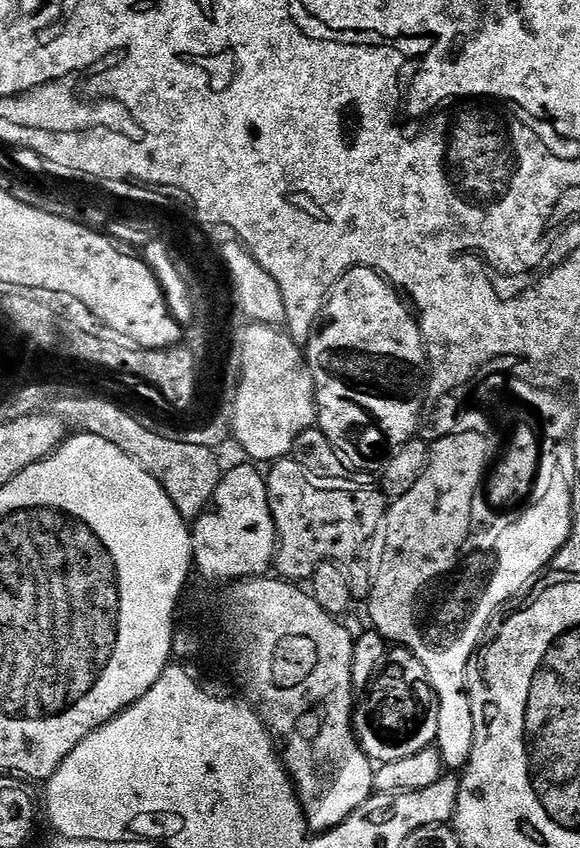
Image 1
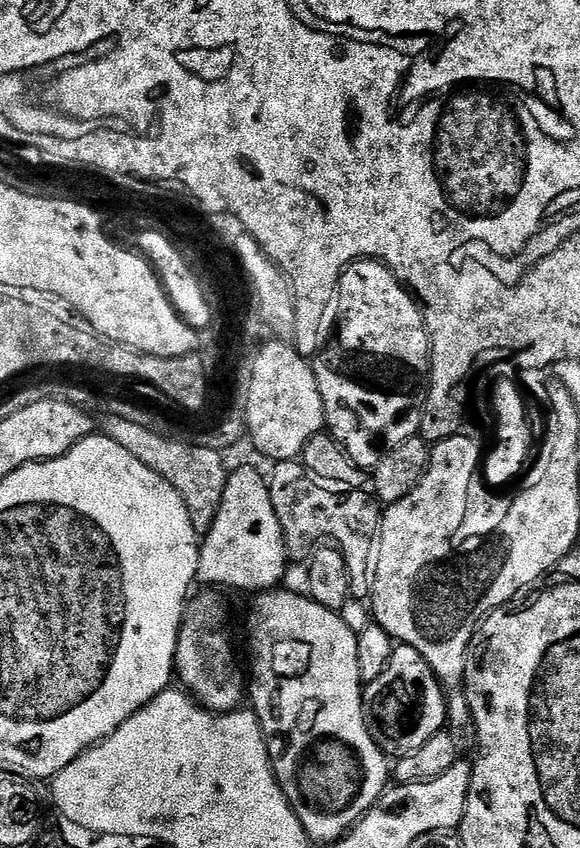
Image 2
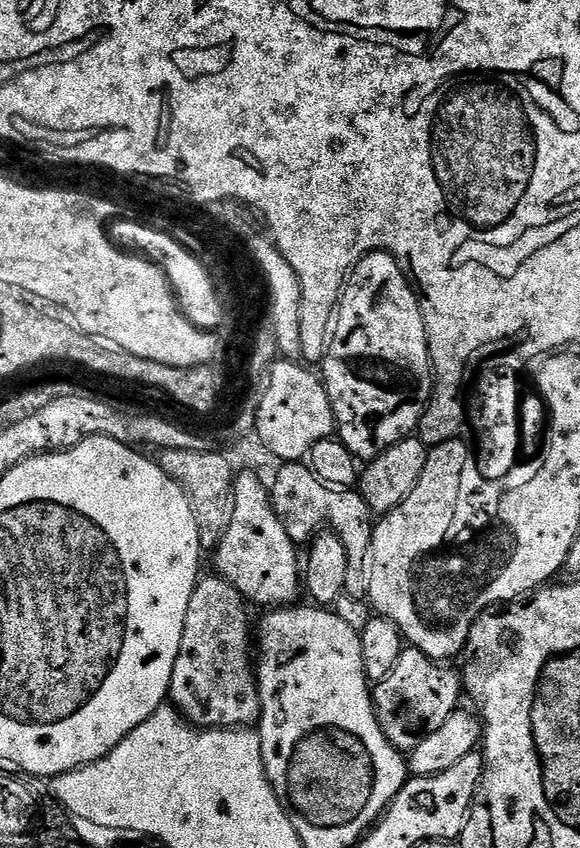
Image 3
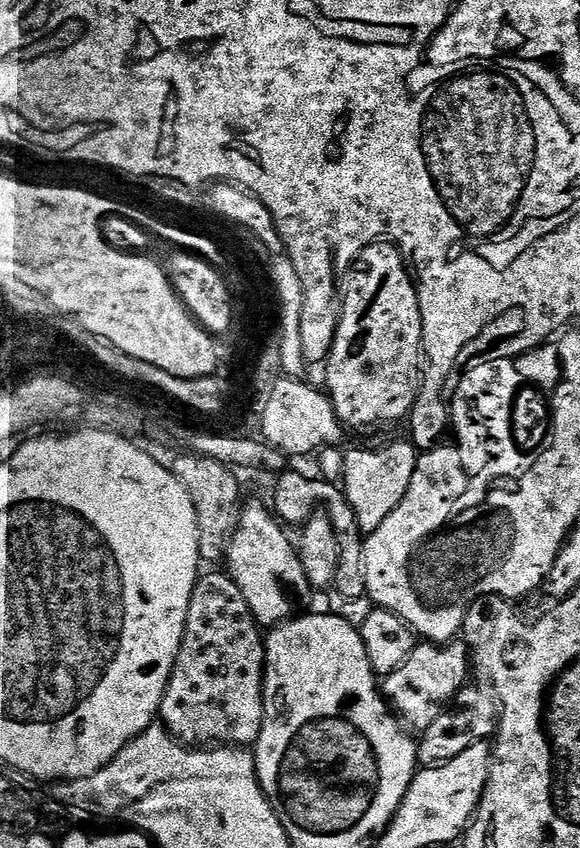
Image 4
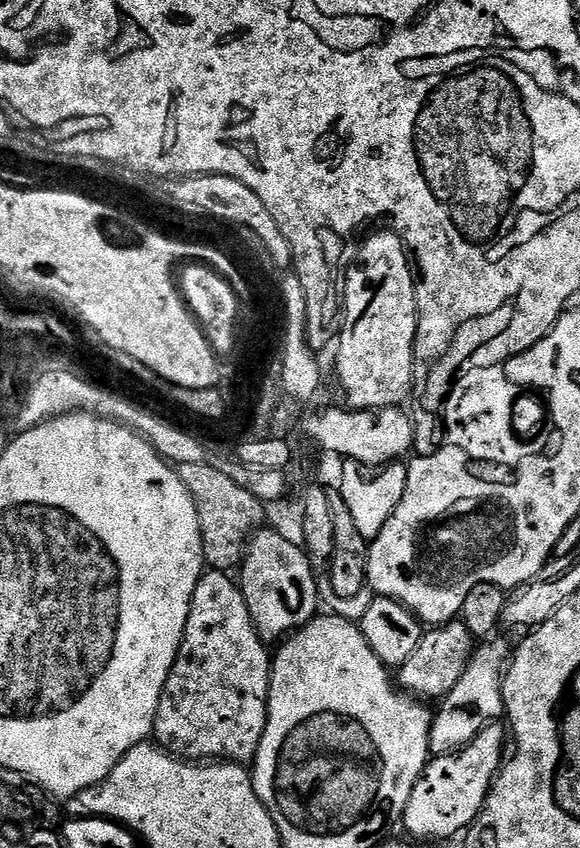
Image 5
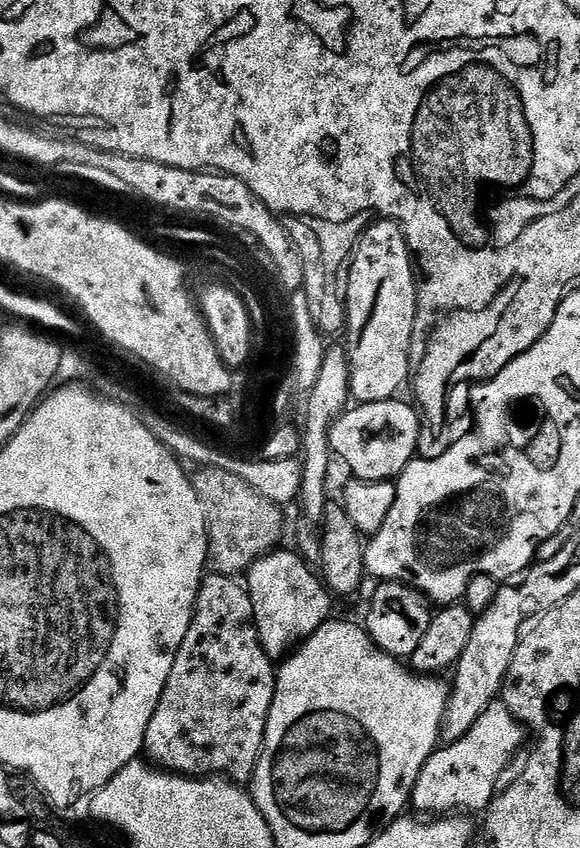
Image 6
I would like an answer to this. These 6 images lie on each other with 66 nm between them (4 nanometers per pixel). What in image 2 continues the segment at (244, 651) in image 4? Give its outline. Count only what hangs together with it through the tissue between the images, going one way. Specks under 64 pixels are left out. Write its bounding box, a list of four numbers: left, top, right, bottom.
[174,591,246,712]

